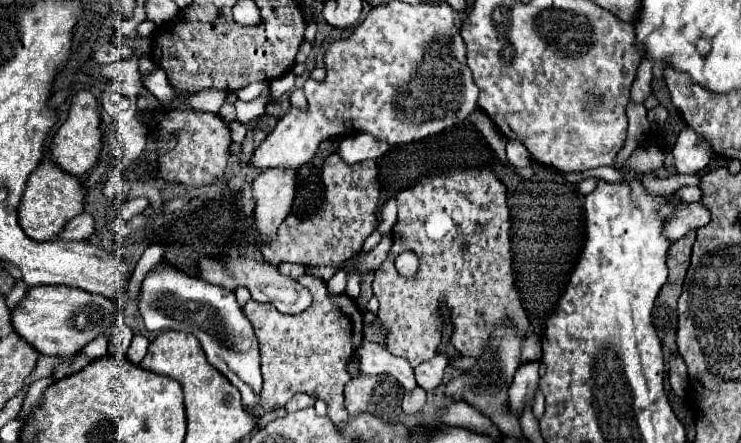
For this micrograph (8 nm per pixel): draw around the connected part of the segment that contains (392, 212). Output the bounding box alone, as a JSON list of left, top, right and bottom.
[378,198,396,234]

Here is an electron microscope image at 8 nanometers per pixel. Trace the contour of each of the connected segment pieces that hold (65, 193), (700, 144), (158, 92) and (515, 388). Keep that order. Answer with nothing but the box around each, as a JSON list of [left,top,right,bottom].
[[18,154,86,242],[672,126,714,174],[142,68,176,106],[510,362,538,416]]

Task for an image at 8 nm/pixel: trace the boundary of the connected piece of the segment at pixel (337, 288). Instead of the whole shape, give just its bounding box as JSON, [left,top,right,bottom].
[326,270,346,294]

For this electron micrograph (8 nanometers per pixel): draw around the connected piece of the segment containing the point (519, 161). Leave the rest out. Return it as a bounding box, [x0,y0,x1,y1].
[506,140,530,166]

